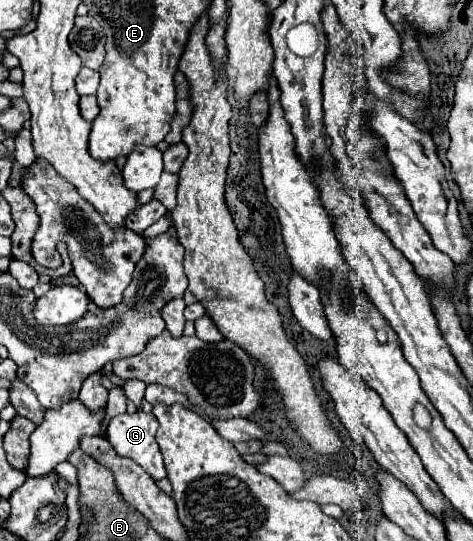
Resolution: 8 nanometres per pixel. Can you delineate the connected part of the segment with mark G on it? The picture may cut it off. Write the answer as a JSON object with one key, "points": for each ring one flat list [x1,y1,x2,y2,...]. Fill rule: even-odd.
{"points":[[124,412,108,422,106,440,120,456,140,464,152,480,162,480,166,478,166,468,156,442,156,430,158,420,152,416,152,412]]}

